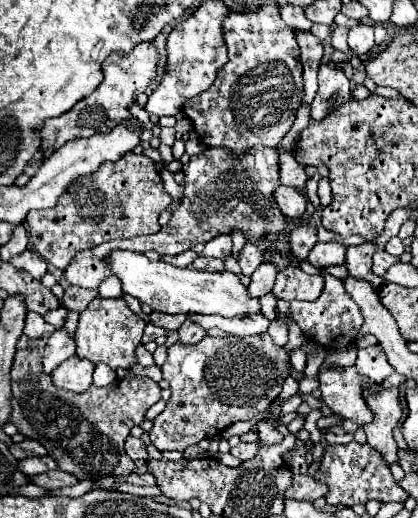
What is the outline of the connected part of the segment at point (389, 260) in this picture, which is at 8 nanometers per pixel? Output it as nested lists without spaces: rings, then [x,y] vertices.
[[[385,250],[375,252],[375,256],[373,256],[373,274],[375,276],[383,276],[387,272],[387,268],[393,266],[393,264],[397,264],[397,262],[399,262],[399,258],[397,256],[391,256]]]

